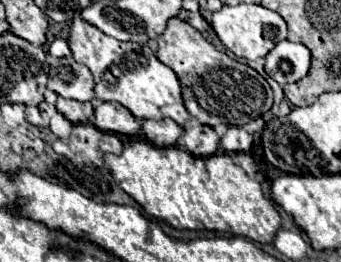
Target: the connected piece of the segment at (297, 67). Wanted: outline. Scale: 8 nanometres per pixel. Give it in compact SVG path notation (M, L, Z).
M280 41L266 55L264 71L280 85L300 81L310 67L310 51L302 43Z

